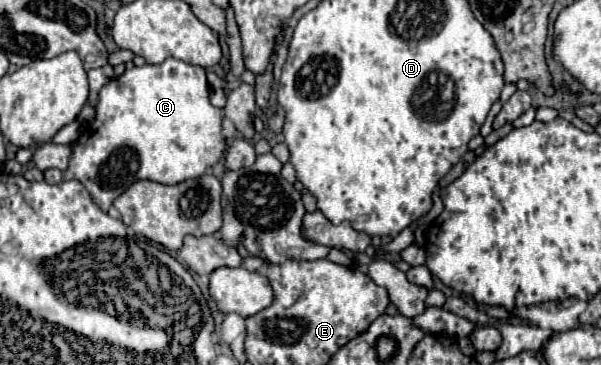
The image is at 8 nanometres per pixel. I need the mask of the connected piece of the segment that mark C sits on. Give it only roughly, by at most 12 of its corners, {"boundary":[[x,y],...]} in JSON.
{"boundary":[[202,67],[126,69],[68,169],[108,211],[138,179],[176,185],[224,153]]}

